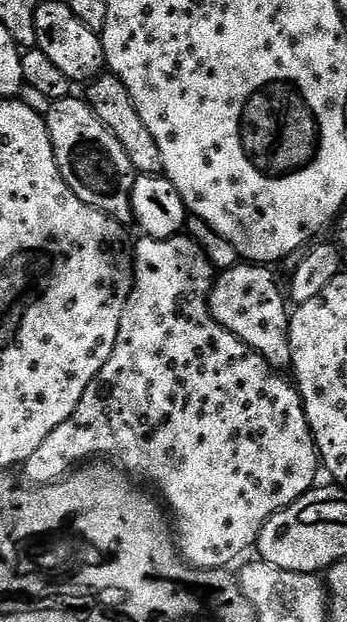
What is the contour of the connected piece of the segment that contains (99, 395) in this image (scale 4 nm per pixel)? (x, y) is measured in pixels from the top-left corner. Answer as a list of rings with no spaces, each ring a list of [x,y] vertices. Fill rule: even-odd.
[[[178,236],[167,240],[138,237],[137,246],[135,242],[131,250],[133,286],[129,289],[129,299],[123,308],[123,320],[119,320],[119,336],[115,340],[115,348],[107,364],[103,364],[99,376],[95,376],[95,380],[87,384],[87,392],[83,392],[83,400],[79,400],[75,412],[71,412],[71,416],[63,420],[63,424],[59,424],[59,428],[55,428],[55,432],[51,432],[51,436],[47,436],[47,440],[43,440],[39,448],[35,448],[35,452],[31,452],[31,456],[23,464],[23,471],[25,470],[26,476],[33,481],[30,483],[42,487],[48,486],[51,482],[61,481],[74,467],[86,460],[93,460],[98,456],[116,460],[130,475],[138,479],[146,478],[161,489],[160,497],[164,505],[171,514],[173,509],[172,517],[175,519],[175,530],[179,535],[181,557],[189,565],[198,566],[200,570],[219,570],[229,568],[240,554],[252,551],[256,547],[257,537],[263,532],[268,518],[275,516],[280,510],[314,489],[318,481],[316,478],[317,470],[319,471],[319,455],[296,385],[288,377],[285,379],[286,375],[282,371],[274,370],[273,365],[259,352],[255,352],[243,340],[239,340],[239,336],[227,332],[227,328],[223,328],[223,324],[215,320],[209,307],[209,297],[213,295],[215,267],[209,261],[204,245],[200,241],[192,242],[185,237]]]

